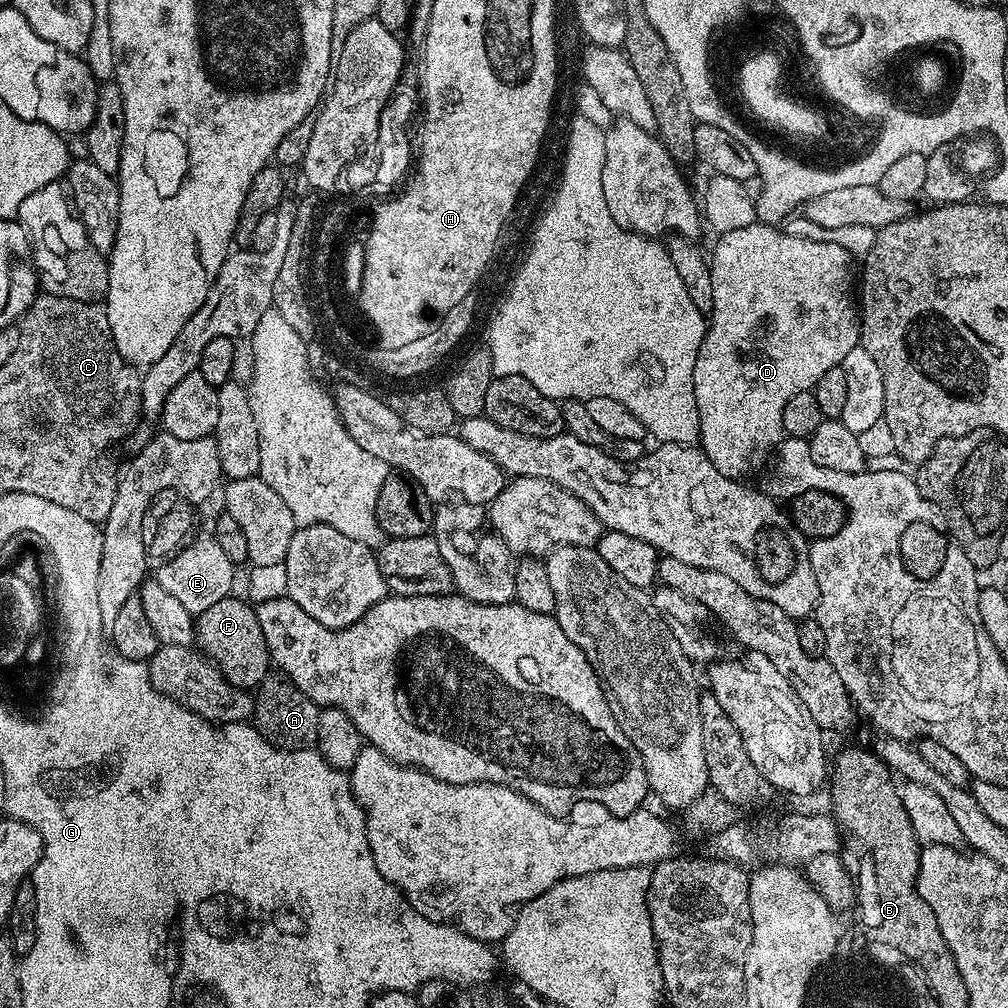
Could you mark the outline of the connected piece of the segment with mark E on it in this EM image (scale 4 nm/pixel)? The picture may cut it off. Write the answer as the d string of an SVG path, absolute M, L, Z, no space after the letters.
M215 535L198 536L185 544L174 559L159 565L154 572L154 579L160 583L162 590L166 590L177 602L182 602L182 606L186 606L186 610L193 614L210 610L210 606L222 602L234 592L232 589L234 565L230 558L226 558L222 546L218 546Z

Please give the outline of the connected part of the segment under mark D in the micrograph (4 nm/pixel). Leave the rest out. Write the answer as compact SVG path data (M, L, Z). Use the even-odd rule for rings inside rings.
M757 222L742 230L730 230L719 237L720 240L710 252L710 282L714 286L714 306L706 320L704 341L698 350L698 358L694 362L694 402L698 406L700 419L699 447L708 455L710 462L722 474L731 480L743 481L744 476L751 474L755 468L763 469L776 451L776 445L784 436L782 426L782 410L786 410L786 402L794 398L794 394L811 392L815 389L818 378L826 374L826 370L843 365L846 354L858 347L860 342L860 317L858 304L854 299L854 276L852 280L852 264L854 258L842 246L834 242L814 242L808 238L794 238L786 234L783 227L773 226L768 222Z

